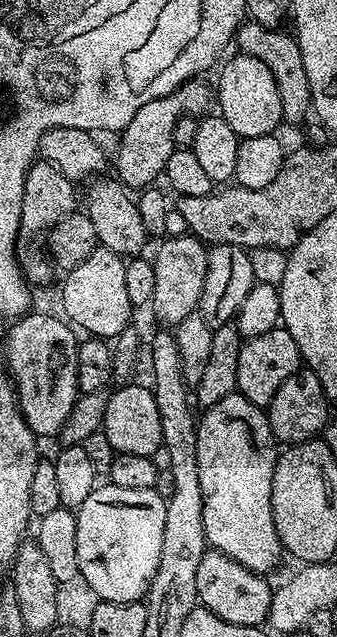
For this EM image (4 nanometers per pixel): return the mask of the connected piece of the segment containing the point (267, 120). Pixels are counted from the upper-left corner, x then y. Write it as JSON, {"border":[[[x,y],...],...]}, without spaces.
{"border":[[[236,53],[234,57],[228,57],[222,63],[224,66],[219,74],[219,90],[217,86],[218,113],[241,140],[275,134],[278,126],[284,125],[284,120],[281,92],[277,92],[277,80],[273,80],[273,72],[269,72],[269,68],[265,68],[265,64],[261,64],[261,60],[251,54]]]}

